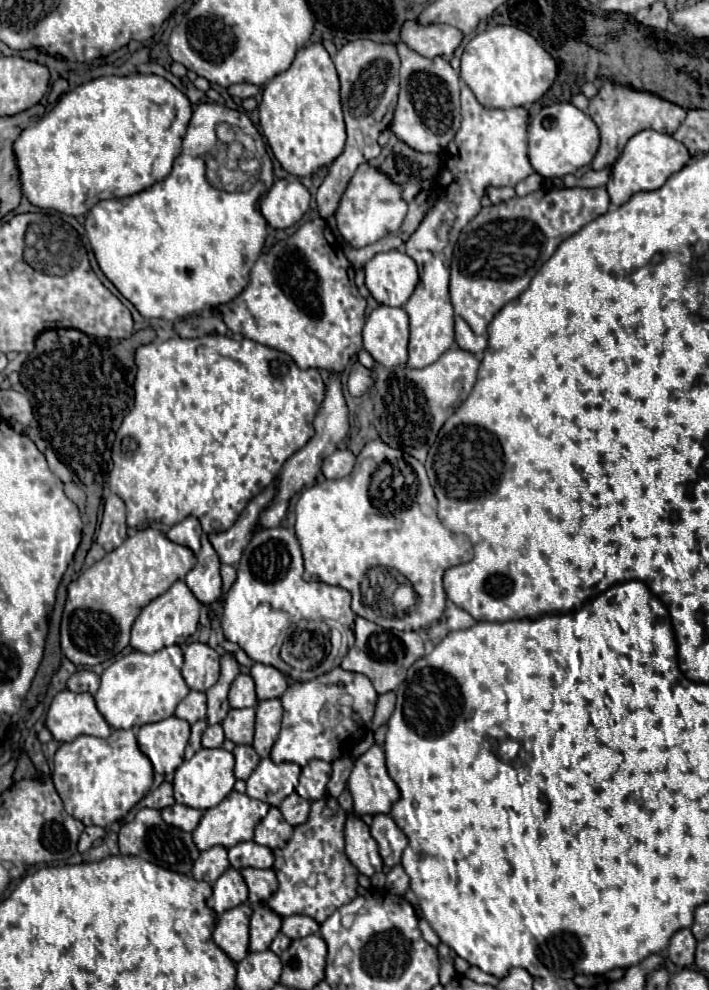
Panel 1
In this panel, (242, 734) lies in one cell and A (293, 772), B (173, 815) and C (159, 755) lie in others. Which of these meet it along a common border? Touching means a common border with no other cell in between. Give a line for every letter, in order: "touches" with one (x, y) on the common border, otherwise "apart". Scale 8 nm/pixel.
A: apart
B: apart
C: apart

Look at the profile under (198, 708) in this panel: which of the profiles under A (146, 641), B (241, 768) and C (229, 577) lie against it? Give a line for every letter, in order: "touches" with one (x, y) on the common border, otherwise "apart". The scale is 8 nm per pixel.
A: apart
B: apart
C: apart

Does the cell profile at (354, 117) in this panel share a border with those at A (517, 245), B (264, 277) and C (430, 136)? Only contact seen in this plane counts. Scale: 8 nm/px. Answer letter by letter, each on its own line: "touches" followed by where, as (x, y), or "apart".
A: apart
B: touches (321, 217)
C: touches (399, 85)

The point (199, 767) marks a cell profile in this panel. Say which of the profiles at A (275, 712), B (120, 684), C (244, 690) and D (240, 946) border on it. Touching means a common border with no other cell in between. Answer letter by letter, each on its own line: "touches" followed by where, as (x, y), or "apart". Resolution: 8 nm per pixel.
A: apart
B: apart
C: apart
D: apart

